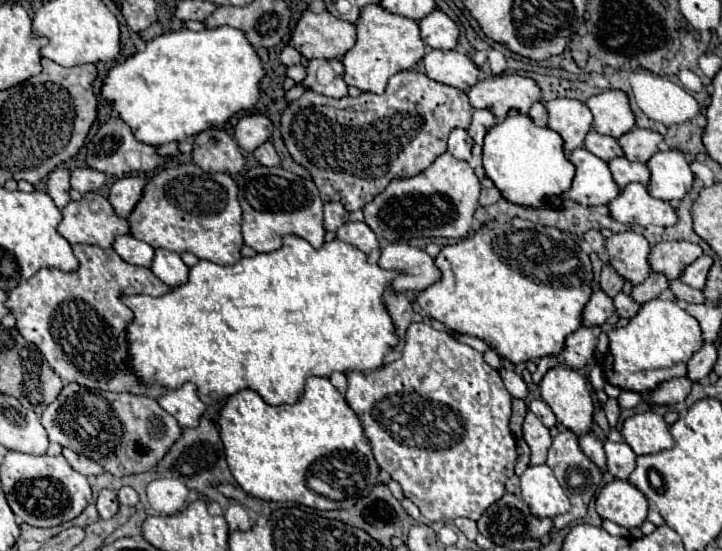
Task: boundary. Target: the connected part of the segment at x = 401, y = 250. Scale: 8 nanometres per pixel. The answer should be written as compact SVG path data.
M391 243L381 251L383 269L403 271L393 279L395 291L423 291L441 279L441 271L423 249L407 243Z

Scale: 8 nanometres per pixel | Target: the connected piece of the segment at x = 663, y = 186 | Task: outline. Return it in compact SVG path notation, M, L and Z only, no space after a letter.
M669 149L655 153L649 163L651 181L649 181L649 193L657 199L673 201L683 199L691 187L693 187L693 171L689 169L689 161L683 151Z

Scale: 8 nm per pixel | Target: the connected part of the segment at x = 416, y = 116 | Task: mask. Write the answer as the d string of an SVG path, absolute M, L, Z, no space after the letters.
M401 71L401 73L397 73L397 75L393 75L389 79L387 89L381 95L361 93L361 97L349 97L347 95L347 97L341 97L341 99L333 99L333 97L325 97L321 93L313 93L311 89L305 91L299 99L291 101L287 105L287 109L283 111L283 115L281 115L281 135L283 135L283 141L285 141L291 157L311 173L311 177L313 177L313 181L315 181L315 185L317 185L317 189L321 193L321 199L323 201L341 201L347 211L357 211L357 209L363 209L369 201L373 201L373 197L377 197L377 193L381 193L381 189L385 189L385 185L389 185L389 181L393 181L397 177L415 177L417 173L425 171L441 153L445 153L449 133L453 129L457 129L457 127L461 127L461 129L469 127L471 115L473 115L473 107L471 107L469 97L467 97L465 91L449 87L449 85L443 85L443 83L437 83L437 81L429 79L421 71Z

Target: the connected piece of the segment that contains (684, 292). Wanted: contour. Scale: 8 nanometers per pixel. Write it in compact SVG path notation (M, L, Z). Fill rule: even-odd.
M679 279L671 281L671 293L681 301L681 303L705 303L705 295L699 289L693 289Z

